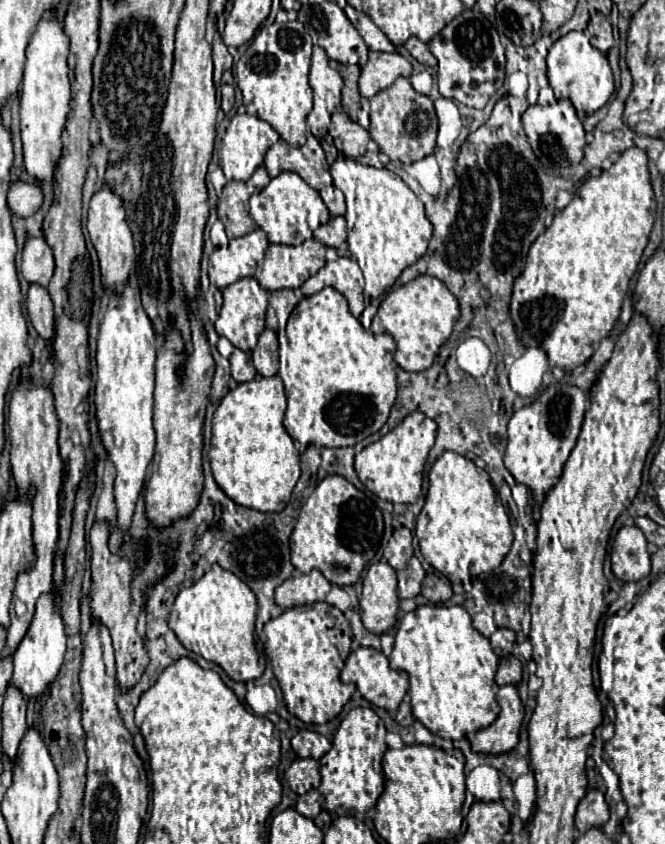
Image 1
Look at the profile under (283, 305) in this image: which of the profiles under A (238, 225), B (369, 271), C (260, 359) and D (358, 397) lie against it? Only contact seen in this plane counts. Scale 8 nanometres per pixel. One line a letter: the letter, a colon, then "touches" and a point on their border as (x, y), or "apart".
A: apart
B: apart
C: touches (272, 330)
D: touches (290, 316)

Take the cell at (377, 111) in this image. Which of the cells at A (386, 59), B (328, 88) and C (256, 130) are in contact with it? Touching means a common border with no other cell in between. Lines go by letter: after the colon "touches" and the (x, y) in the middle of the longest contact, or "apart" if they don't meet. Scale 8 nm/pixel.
A: touches (389, 86)
B: apart
C: apart

